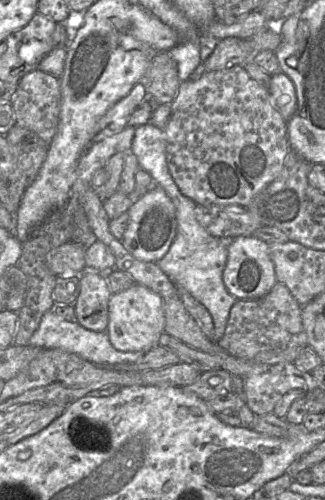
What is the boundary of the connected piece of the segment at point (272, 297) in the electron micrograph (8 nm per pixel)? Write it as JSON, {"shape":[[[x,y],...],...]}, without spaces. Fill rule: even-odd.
{"shape":[[[277,282],[265,296],[237,300],[233,304],[224,334],[217,343],[240,359],[268,365],[293,363],[301,350],[308,346],[301,307],[289,289]]]}

